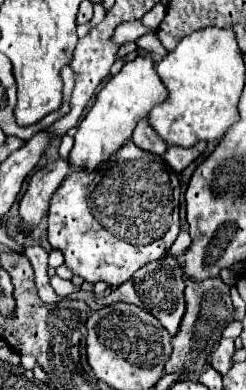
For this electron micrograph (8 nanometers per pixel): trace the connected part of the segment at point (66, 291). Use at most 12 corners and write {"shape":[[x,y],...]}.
{"shape":[[52,277],[50,285],[60,297],[78,291],[70,281]]}

